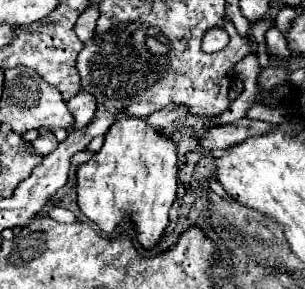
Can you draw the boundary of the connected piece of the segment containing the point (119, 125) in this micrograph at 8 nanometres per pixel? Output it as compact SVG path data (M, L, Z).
M116 116L106 142L92 160L78 166L76 192L82 214L110 234L122 220L132 220L136 238L144 250L154 248L168 226L168 210L176 200L176 146L168 136L158 134L146 120Z

